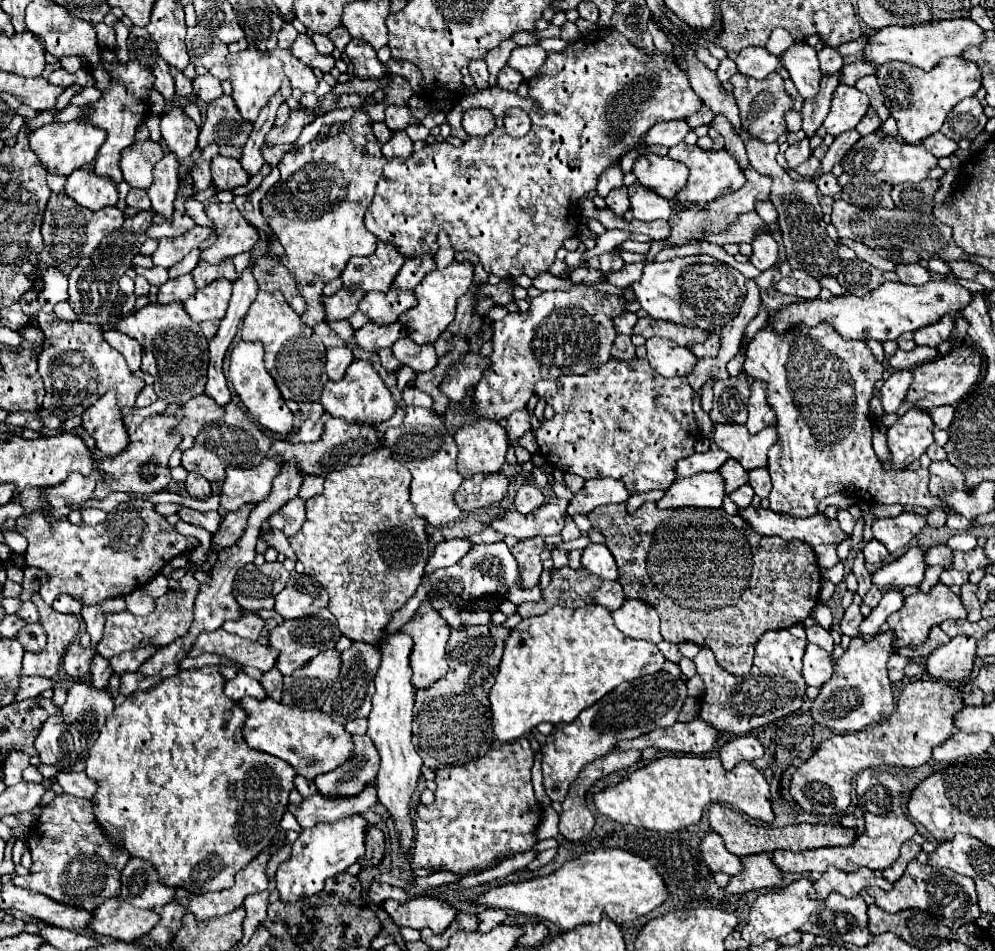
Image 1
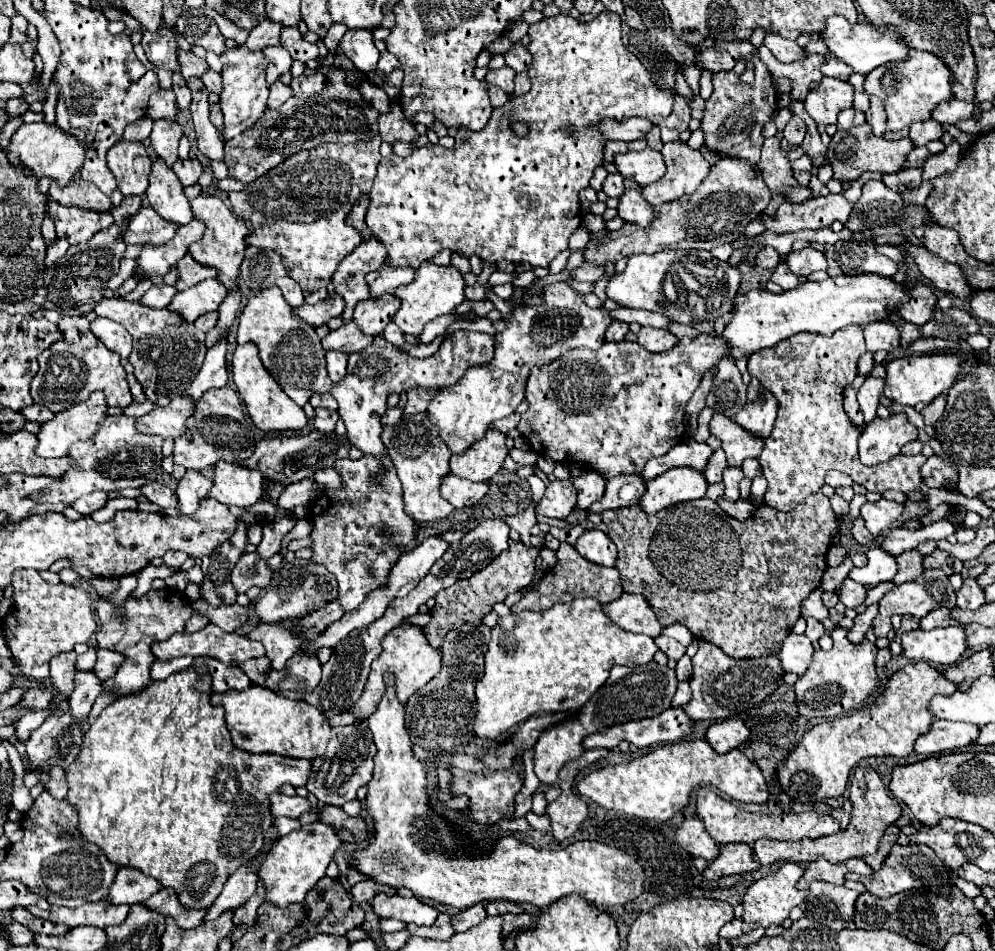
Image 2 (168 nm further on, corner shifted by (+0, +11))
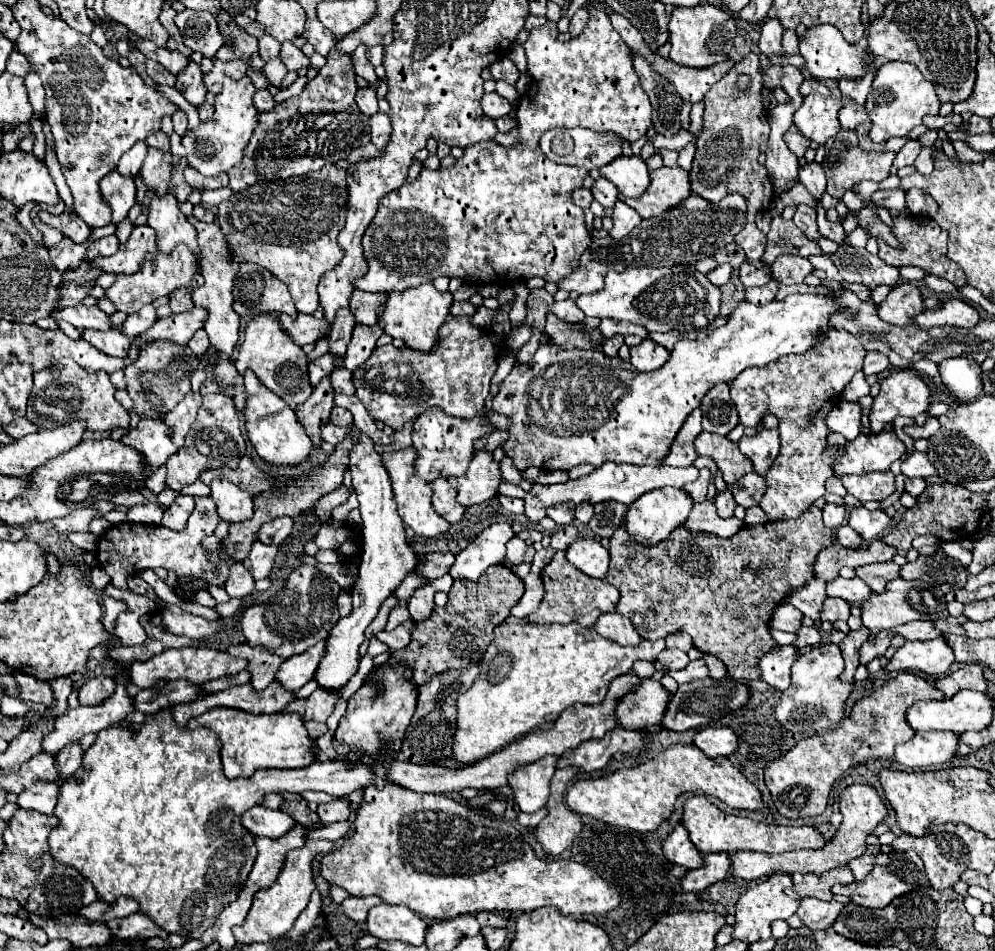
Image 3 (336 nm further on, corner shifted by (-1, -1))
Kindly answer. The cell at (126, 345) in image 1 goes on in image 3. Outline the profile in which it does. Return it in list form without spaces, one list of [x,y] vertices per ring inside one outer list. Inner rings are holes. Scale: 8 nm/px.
[[[86,330],[82,334],[86,342],[96,346],[100,352],[108,356],[126,356],[126,348],[130,348],[130,340],[120,330]]]

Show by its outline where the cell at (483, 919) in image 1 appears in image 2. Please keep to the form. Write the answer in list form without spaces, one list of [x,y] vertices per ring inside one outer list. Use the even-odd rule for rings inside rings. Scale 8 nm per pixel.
[[[475,904],[471,908],[465,908],[461,910],[457,916],[453,916],[453,928],[457,932],[463,932],[467,928],[473,928],[477,926],[479,922],[483,922],[487,918],[487,912],[485,912],[485,904]]]

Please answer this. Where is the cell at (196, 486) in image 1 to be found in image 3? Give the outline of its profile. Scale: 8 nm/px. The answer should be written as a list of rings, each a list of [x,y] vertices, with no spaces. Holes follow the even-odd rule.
[[[178,494],[176,500],[172,502],[172,506],[164,510],[164,516],[162,516],[160,524],[168,526],[172,530],[184,530],[188,518],[192,514],[192,510],[194,510],[194,498]]]

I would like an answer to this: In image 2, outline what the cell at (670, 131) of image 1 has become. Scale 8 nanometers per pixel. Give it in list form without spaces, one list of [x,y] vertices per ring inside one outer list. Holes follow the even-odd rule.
[[[629,118],[623,122],[615,122],[615,120],[605,120],[601,122],[601,132],[607,140],[623,140],[623,142],[631,142],[631,140],[639,140],[645,138],[647,132],[653,128],[655,124],[643,118]]]

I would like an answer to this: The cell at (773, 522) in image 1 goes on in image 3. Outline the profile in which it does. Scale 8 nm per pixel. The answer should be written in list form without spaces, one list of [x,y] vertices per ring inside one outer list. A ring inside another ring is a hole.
[[[704,500],[700,504],[694,504],[688,520],[682,524],[686,526],[688,530],[700,530],[700,532],[710,532],[710,534],[716,534],[716,536],[734,536],[740,528],[742,528],[744,522],[740,522],[738,518],[728,518],[728,520],[722,520],[714,508],[712,508],[712,502]]]

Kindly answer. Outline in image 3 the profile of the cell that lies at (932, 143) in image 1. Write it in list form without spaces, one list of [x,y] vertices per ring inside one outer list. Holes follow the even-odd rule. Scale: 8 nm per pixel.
[[[910,140],[898,154],[896,154],[896,160],[894,160],[894,166],[896,168],[902,168],[902,166],[912,166],[914,160],[918,158],[920,154],[920,142],[918,140]]]

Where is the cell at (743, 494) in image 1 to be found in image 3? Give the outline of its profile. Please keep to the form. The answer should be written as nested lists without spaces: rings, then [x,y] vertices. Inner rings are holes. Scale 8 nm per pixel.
[[[726,490],[726,492],[722,492],[722,494],[716,494],[714,506],[716,506],[720,518],[730,518],[730,516],[734,516],[736,502],[734,502],[734,496],[730,496],[730,490]]]

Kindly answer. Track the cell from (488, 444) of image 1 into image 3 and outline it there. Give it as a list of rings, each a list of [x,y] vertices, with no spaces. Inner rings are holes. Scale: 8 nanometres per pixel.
[[[482,450],[472,456],[464,476],[450,478],[448,482],[458,492],[456,500],[462,506],[474,506],[496,496],[500,480],[502,480],[500,464],[494,462],[490,452]]]

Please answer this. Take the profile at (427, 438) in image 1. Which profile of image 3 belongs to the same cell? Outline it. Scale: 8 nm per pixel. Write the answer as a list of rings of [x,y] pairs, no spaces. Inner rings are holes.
[[[406,448],[406,450],[400,450],[400,452],[384,452],[382,464],[388,470],[388,476],[392,480],[394,500],[398,504],[398,514],[404,520],[404,524],[410,526],[418,536],[426,536],[426,538],[432,538],[432,536],[446,532],[450,524],[434,512],[432,502],[430,502],[430,496],[432,496],[430,486],[424,480],[420,480],[418,474],[414,472],[414,466],[412,466],[414,464],[414,448]]]

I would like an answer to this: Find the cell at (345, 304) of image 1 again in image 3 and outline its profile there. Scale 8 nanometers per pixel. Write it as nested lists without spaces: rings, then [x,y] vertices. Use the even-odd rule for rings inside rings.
[[[298,314],[294,320],[290,320],[290,316],[278,316],[278,322],[280,322],[280,328],[298,346],[314,344],[328,330],[326,320],[316,320],[314,316],[308,316],[308,314]]]

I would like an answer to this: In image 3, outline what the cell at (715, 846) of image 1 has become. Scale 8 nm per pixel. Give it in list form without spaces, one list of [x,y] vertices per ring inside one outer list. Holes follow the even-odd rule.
[[[676,824],[674,830],[662,840],[662,852],[672,864],[680,864],[684,868],[698,868],[702,864],[700,852],[688,838],[688,832],[682,824]]]

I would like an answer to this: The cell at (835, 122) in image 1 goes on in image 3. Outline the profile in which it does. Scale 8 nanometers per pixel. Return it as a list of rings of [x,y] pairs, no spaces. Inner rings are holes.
[[[810,94],[802,100],[802,106],[794,112],[794,126],[808,140],[824,144],[840,130],[840,122],[838,122],[840,108],[842,108],[842,100],[836,96]]]

